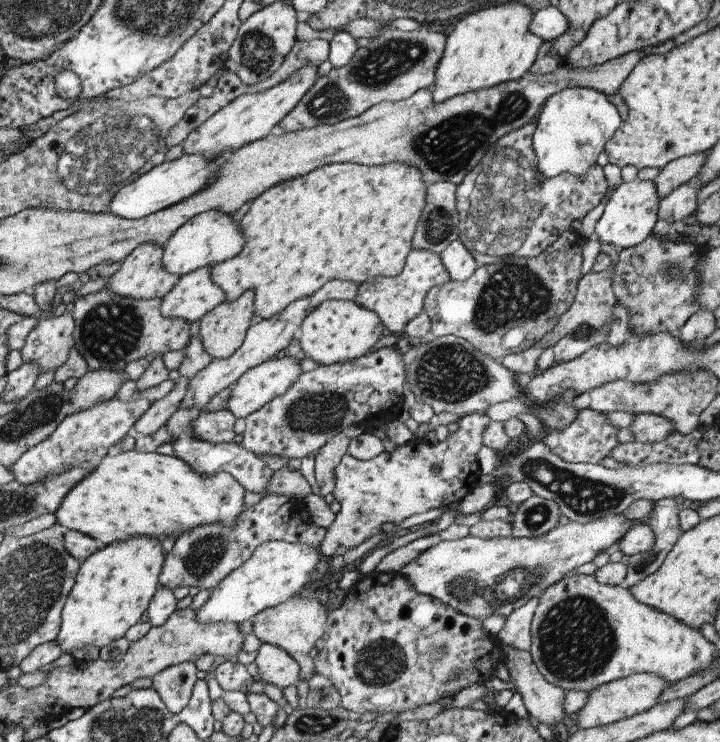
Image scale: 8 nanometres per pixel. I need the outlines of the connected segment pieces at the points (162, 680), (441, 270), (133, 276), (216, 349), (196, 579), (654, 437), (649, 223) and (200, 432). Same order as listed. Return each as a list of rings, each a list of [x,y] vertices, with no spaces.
[[[183,662],[165,668],[153,676],[152,687],[156,689],[170,712],[180,712],[188,704],[198,679],[196,671],[193,662]]]
[[[412,249],[406,257],[402,272],[395,277],[375,276],[359,284],[354,302],[375,312],[390,333],[402,334],[404,327],[424,308],[428,291],[434,285],[446,284],[451,280],[438,253]]]
[[[142,243],[122,261],[120,269],[109,278],[104,289],[110,289],[123,297],[153,299],[166,296],[179,280],[178,275],[164,268],[163,247],[154,243]]]
[[[246,290],[233,301],[224,301],[200,320],[199,336],[214,359],[228,358],[243,342],[255,319],[255,294]]]
[[[281,494],[264,495],[257,503],[244,509],[234,524],[203,524],[180,534],[172,550],[165,556],[159,584],[171,591],[178,587],[211,591],[234,569],[244,564],[258,545],[283,540],[318,549],[326,533],[325,527],[314,524],[305,500]]]
[[[638,413],[634,416],[634,420],[629,424],[628,429],[634,434],[635,440],[641,443],[664,440],[666,436],[676,431],[675,424],[663,416],[648,413]]]
[[[636,178],[630,182],[623,182],[608,199],[604,213],[595,225],[594,234],[598,235],[601,244],[613,244],[618,250],[638,246],[654,232],[655,224],[659,221],[661,199],[653,180]]]
[[[227,408],[221,411],[201,415],[192,423],[198,438],[211,443],[232,443],[234,440],[234,422],[236,416]]]

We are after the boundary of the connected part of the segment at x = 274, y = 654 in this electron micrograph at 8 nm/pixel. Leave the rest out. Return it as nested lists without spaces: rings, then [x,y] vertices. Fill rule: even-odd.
[[[262,643],[255,659],[258,673],[254,681],[274,684],[283,689],[290,685],[298,685],[300,667],[290,653],[270,643]]]

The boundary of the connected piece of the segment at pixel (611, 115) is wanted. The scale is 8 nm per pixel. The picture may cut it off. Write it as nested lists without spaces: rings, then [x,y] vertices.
[[[570,87],[549,96],[536,116],[533,149],[537,154],[537,169],[546,178],[569,172],[585,175],[597,162],[605,144],[620,128],[622,120],[616,106],[606,99],[608,95],[595,88]]]

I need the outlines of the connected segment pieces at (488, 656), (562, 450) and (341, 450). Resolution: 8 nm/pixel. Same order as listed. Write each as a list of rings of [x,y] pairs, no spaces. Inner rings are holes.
[[[375,570],[361,577],[343,598],[339,608],[327,615],[328,630],[314,652],[315,672],[326,676],[338,689],[341,705],[356,714],[404,712],[447,696],[466,686],[483,683],[501,664],[498,638],[483,630],[483,621],[462,615],[440,600],[415,591],[402,575]]]
[[[589,408],[582,409],[578,413],[578,416],[563,431],[550,431],[544,433],[540,437],[540,440],[542,440],[547,447],[550,447],[550,450],[554,454],[557,454],[567,463],[590,463],[598,465],[604,457],[609,456],[610,451],[619,443],[616,439],[618,430],[619,429],[607,419],[607,413],[601,413]]]
[[[352,425],[333,436],[315,455],[315,477],[320,487],[320,496],[333,493],[335,472],[342,457],[347,453],[350,440],[366,431],[367,427]]]

